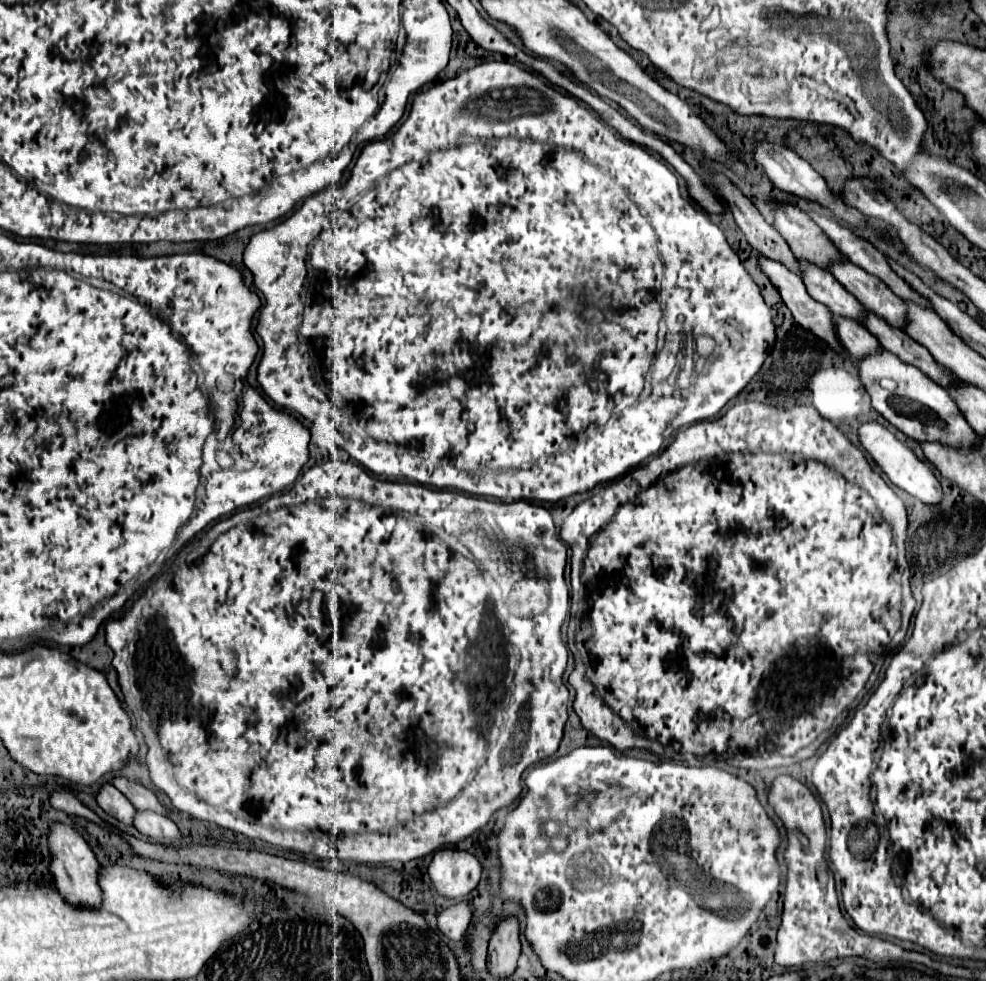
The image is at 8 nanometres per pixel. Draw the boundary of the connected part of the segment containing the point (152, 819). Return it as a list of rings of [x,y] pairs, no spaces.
[[[137,811],[133,825],[153,841],[177,841],[181,837],[177,825],[155,811]]]

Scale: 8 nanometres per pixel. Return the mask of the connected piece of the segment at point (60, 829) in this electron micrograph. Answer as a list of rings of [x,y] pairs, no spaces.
[[[51,823],[49,825],[49,837],[47,837],[47,845],[51,851],[51,865],[49,871],[55,877],[57,889],[61,891],[61,895],[73,903],[73,905],[83,905],[83,907],[99,907],[101,905],[101,889],[97,885],[97,871],[99,871],[99,863],[91,851],[91,847],[87,845],[87,841],[81,837],[81,833],[77,833],[73,827],[63,825],[63,823]]]

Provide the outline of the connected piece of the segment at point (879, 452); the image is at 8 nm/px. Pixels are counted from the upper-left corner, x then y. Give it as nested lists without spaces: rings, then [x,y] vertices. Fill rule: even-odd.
[[[863,423],[859,427],[859,437],[861,437],[861,443],[865,445],[865,449],[871,453],[873,461],[881,467],[881,471],[891,479],[893,485],[897,485],[899,489],[907,491],[909,495],[913,495],[915,499],[919,499],[921,503],[933,507],[933,505],[939,505],[943,501],[943,489],[941,489],[941,483],[937,481],[937,477],[933,475],[931,467],[917,459],[915,453],[903,445],[889,429],[885,429],[883,425],[879,423]]]

